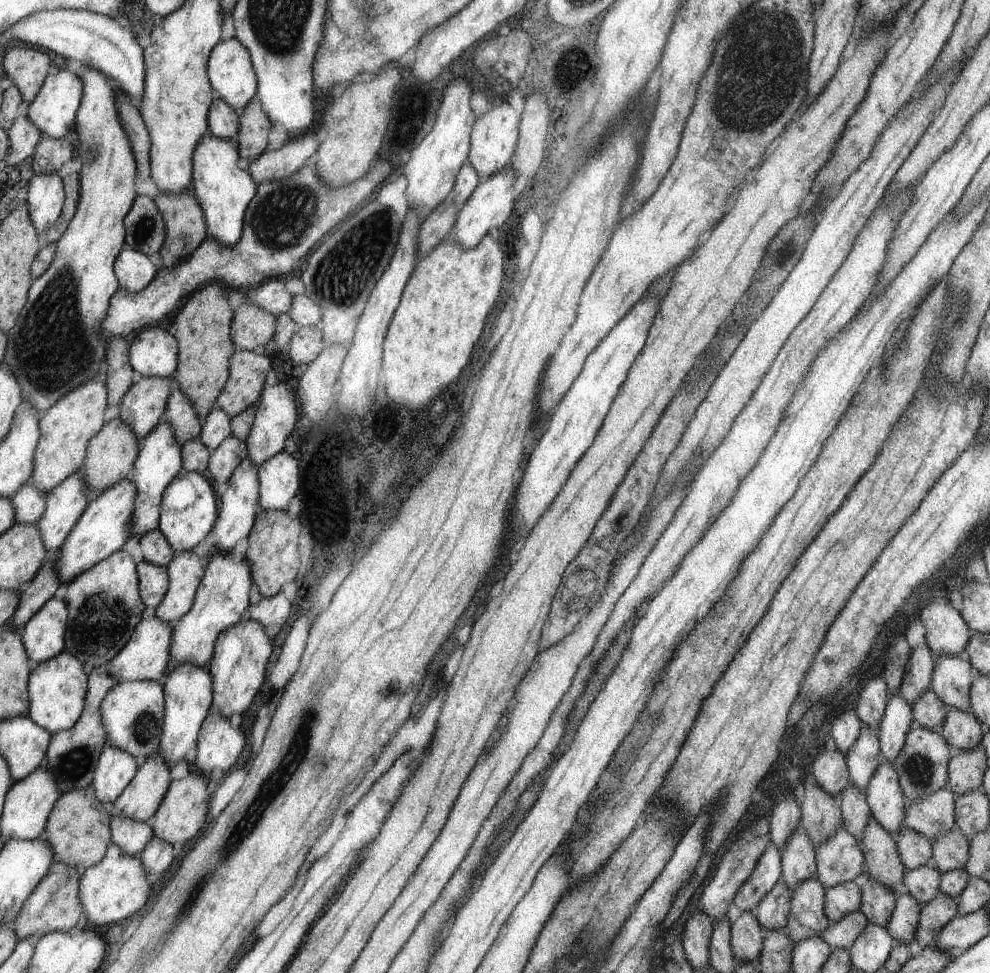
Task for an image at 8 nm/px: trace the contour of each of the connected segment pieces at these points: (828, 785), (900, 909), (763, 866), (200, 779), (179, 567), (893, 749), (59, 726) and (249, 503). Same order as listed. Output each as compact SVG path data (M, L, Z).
M838 749L822 752L814 761L812 774L818 785L829 795L838 799L843 788L850 782L845 754Z
M909 894L896 895L896 908L885 926L899 943L913 946L920 920L921 904Z
M771 842L760 857L750 878L740 887L734 904L743 911L750 911L774 888L782 878L781 852Z
M193 770L180 779L173 780L169 794L164 800L156 815L150 821L153 833L164 839L166 842L176 846L176 842L188 842L192 838L196 838L200 834L200 830L206 824L206 816L208 816L208 786L206 786L206 778L204 775L194 774Z
M193 551L178 554L168 563L169 590L156 610L151 611L167 623L178 622L193 606L198 587L201 586L204 566Z
M899 694L890 697L877 730L884 761L892 764L903 751L913 721L911 706Z
M66 650L53 659L33 665L29 676L29 716L47 731L57 733L73 727L85 710L88 698L89 669Z
M249 456L240 461L232 476L227 480L227 485L226 492L220 496L222 507L218 515L217 526L214 527L216 542L214 542L213 551L234 550L238 540L249 536L257 516L264 510L260 503L260 468Z

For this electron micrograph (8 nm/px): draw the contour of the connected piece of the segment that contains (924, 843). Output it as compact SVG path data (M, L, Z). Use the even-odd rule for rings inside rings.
M904 827L894 838L900 858L908 871L931 864L933 844L928 837Z

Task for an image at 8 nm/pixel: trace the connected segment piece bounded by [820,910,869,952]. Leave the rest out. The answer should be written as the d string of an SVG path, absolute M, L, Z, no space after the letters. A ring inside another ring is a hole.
M858 910L832 923L820 936L832 949L846 949L849 952L868 923L866 916Z

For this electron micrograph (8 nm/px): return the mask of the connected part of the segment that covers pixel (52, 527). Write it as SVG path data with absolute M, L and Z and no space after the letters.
M84 471L73 472L53 488L48 494L46 510L36 523L41 529L46 549L61 550L93 496Z

